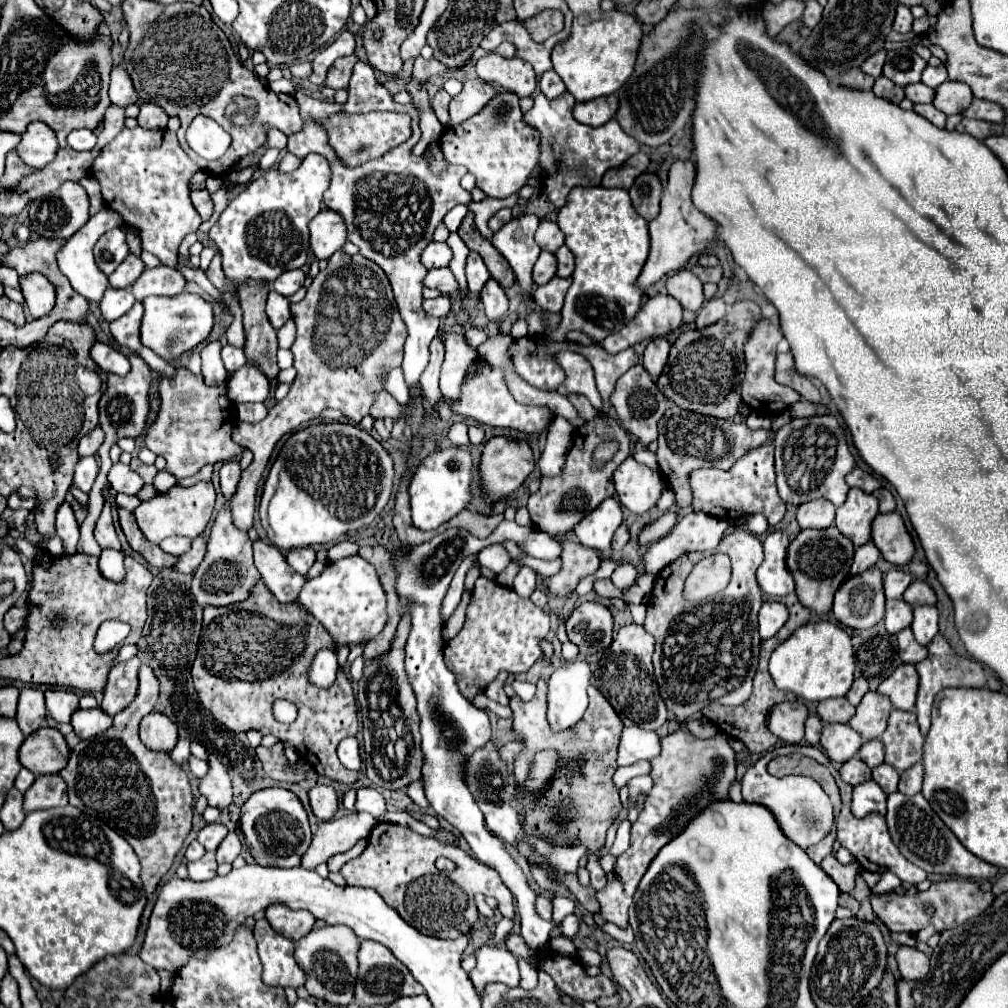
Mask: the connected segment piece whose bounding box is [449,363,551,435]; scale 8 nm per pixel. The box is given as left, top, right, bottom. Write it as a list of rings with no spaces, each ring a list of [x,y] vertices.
[[[479,363],[477,369],[463,381],[461,387],[461,399],[459,401],[449,401],[449,407],[469,419],[475,419],[477,423],[491,425],[491,427],[509,427],[509,429],[519,429],[525,433],[541,433],[549,421],[551,413],[545,407],[525,407],[519,403],[511,403],[511,393],[505,385],[503,371],[497,367],[491,367],[487,363]]]

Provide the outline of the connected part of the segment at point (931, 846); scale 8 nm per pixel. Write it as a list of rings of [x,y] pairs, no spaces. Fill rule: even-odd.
[[[897,791],[897,793],[889,795],[885,819],[887,819],[891,839],[897,845],[897,849],[901,851],[901,855],[927,873],[957,875],[957,877],[969,877],[969,879],[981,881],[981,879],[993,879],[999,871],[995,865],[989,865],[987,861],[969,853],[959,843],[959,839],[949,831],[949,827],[937,817],[937,813],[931,811],[931,805],[923,799],[921,793],[903,795]]]

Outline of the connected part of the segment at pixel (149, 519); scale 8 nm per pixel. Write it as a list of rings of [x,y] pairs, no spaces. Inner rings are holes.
[[[211,481],[207,483],[197,483],[193,487],[171,487],[167,493],[159,493],[157,497],[143,501],[133,513],[137,517],[139,529],[151,543],[161,543],[163,539],[171,535],[183,535],[189,539],[195,539],[197,535],[203,533],[205,525],[211,519],[215,505],[215,487]]]

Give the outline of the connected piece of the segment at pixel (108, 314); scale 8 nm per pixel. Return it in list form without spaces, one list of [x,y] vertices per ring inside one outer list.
[[[107,287],[105,295],[103,295],[101,303],[99,303],[99,309],[101,309],[101,313],[103,313],[103,317],[107,321],[115,321],[117,317],[125,315],[133,307],[133,303],[135,303],[135,297],[133,297],[133,293],[129,289],[117,291],[113,287]]]

